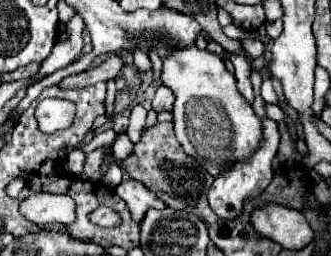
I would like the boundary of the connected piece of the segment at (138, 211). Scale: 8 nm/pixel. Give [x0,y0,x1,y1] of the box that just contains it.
[115,179,165,223]

